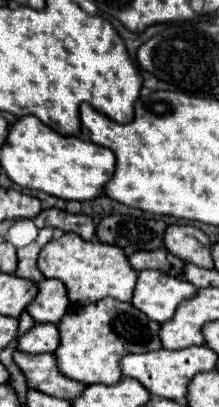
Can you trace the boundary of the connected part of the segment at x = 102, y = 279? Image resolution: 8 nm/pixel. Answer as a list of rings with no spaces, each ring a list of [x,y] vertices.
[[[67,232],[61,238],[47,242],[39,254],[37,264],[45,278],[57,278],[67,286],[73,304],[93,304],[107,296],[121,302],[131,302],[133,288],[137,284],[137,272],[133,270],[129,258],[121,248],[99,240],[87,242],[73,232]]]

